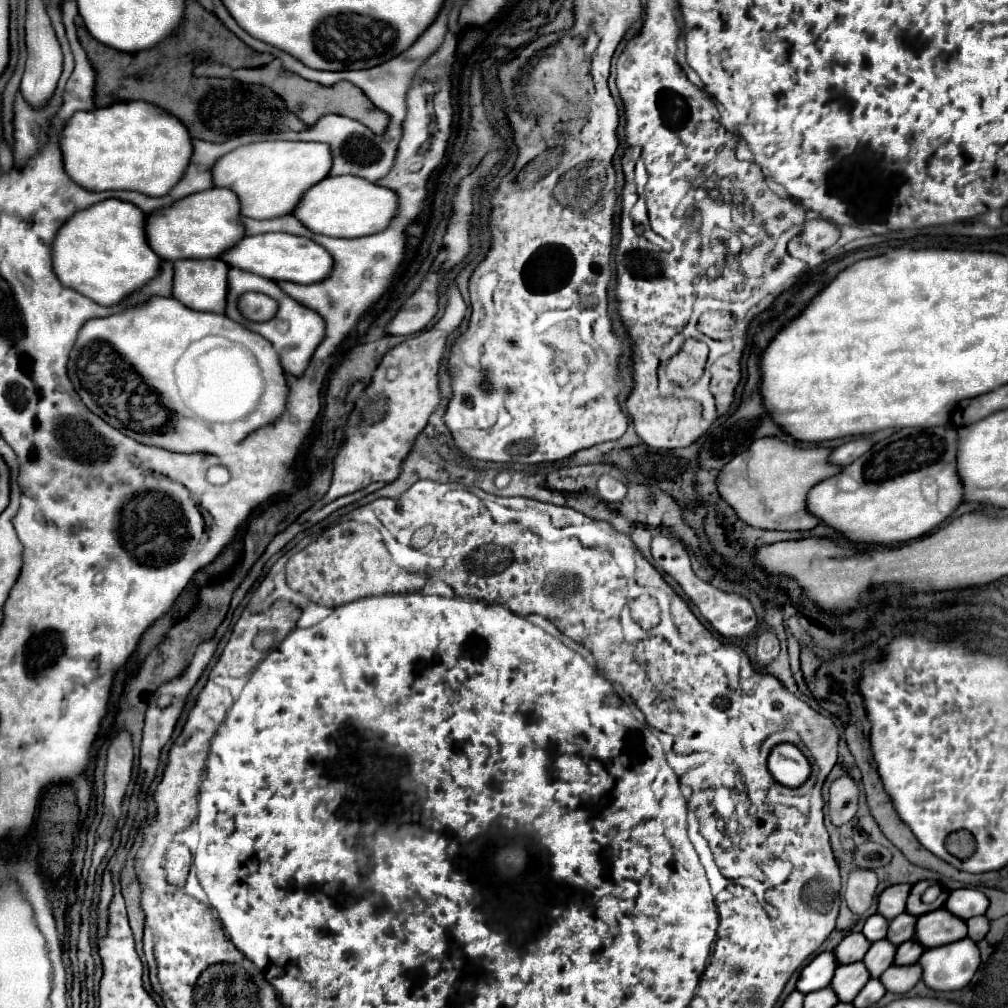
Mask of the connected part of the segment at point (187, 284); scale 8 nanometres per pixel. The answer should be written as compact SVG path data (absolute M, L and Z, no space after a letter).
M184 259L174 263L174 297L196 311L226 311L228 265L222 259Z

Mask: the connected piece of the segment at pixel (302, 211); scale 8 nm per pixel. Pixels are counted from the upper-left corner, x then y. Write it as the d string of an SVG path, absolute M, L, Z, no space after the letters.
M342 175L328 177L320 181L308 195L304 195L304 203L296 207L296 217L310 229L328 237L368 237L378 231L384 231L398 213L398 195L392 189L380 187L372 181Z

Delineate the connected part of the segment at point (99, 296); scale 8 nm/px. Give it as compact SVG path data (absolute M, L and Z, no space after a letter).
M106 199L68 219L60 227L52 251L58 279L100 305L116 305L140 291L160 273L162 263L146 239L146 213L120 199Z

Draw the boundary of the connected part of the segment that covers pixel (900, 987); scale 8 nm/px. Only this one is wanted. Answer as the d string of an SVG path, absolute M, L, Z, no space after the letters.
M918 963L914 965L892 965L884 975L880 975L880 981L884 987L892 993L906 993L910 991L922 977L922 967Z

